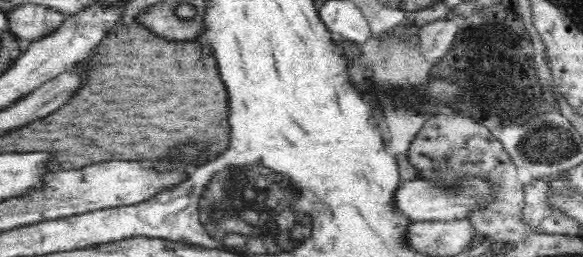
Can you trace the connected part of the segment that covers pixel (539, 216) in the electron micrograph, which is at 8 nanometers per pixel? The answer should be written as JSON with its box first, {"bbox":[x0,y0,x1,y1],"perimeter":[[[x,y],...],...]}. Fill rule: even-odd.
{"bbox":[522,180,553,228],"perimeter":[[[534,180],[523,183],[523,199],[525,202],[522,218],[528,226],[536,228],[540,222],[553,212],[546,202],[546,195],[550,191],[548,182]]]}

